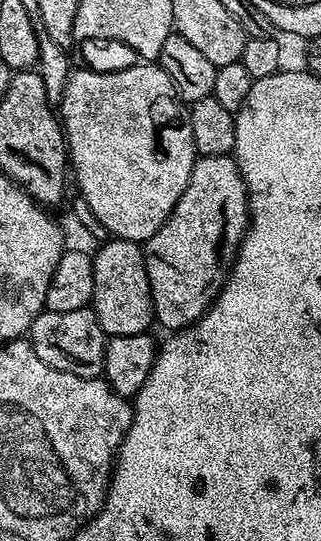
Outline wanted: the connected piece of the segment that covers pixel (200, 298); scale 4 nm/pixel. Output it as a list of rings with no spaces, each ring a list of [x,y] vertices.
[[[215,151],[211,157],[199,156],[188,176],[187,186],[172,207],[165,223],[144,242],[143,257],[148,271],[149,291],[153,299],[154,320],[166,331],[186,329],[209,311],[210,305],[224,287],[226,276],[234,265],[246,226],[250,224],[250,196],[233,156]]]

